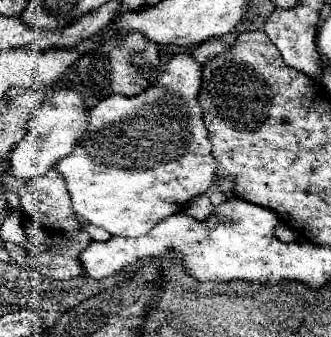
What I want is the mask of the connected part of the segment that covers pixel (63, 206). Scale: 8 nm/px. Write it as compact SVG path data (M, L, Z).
M56 167L42 177L34 177L26 181L22 187L18 187L18 195L20 195L20 205L24 209L22 227L32 243L32 247L28 247L26 253L34 263L40 265L38 273L42 273L48 279L60 279L60 281L82 275L78 255L84 249L84 245L90 243L92 237L82 229L82 223L72 211L68 189Z

